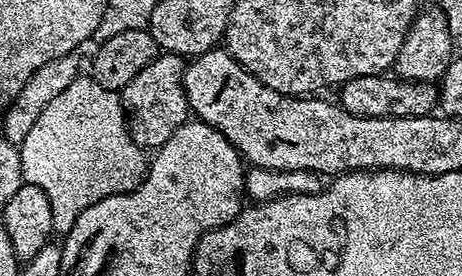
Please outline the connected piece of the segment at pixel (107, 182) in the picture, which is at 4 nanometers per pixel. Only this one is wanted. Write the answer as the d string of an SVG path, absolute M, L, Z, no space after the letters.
M90 77L75 79L67 89L57 93L57 97L45 105L41 117L37 117L33 129L29 129L29 137L18 144L18 149L24 180L37 185L49 197L56 236L70 233L79 214L89 209L89 205L139 186L149 166L148 160L143 160L144 148L135 144L131 130L127 128L122 98L116 92L97 85L97 81Z

